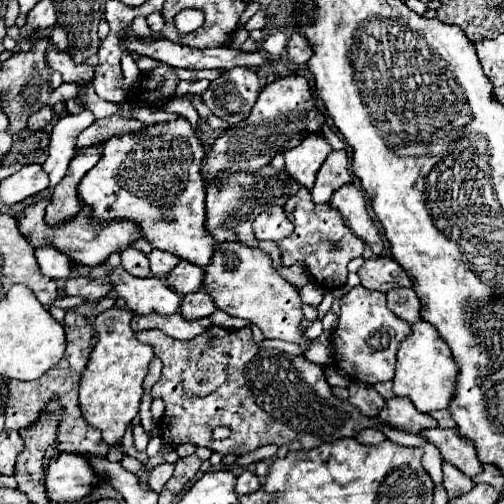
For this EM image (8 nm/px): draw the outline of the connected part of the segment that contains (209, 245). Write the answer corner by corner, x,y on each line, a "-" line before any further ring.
186,117
146,125
140,131
114,135
104,143
102,159
84,175
78,185
82,203
90,205
94,217
132,219
144,231
152,247
172,251
182,259
208,267
218,241
206,229
206,187
200,179
204,147

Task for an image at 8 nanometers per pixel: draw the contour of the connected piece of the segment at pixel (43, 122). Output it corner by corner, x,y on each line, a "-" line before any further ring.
46,105
46,107
42,107
40,111
36,111
36,113
28,119
28,129
30,129
30,131
38,131
40,127
46,127
46,125
50,123
50,119
52,119
52,109

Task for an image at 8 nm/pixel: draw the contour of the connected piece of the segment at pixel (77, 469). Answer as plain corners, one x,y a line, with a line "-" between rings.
60,453
44,469
44,487
52,503
70,503
86,497
100,477
82,455

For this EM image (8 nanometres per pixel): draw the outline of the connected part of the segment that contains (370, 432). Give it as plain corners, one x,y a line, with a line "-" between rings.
366,427
364,431
360,431
360,433
356,435
356,441
362,443
362,445
378,445
378,443
382,443
384,439
386,439
384,433
378,431
378,429
374,429
374,427

